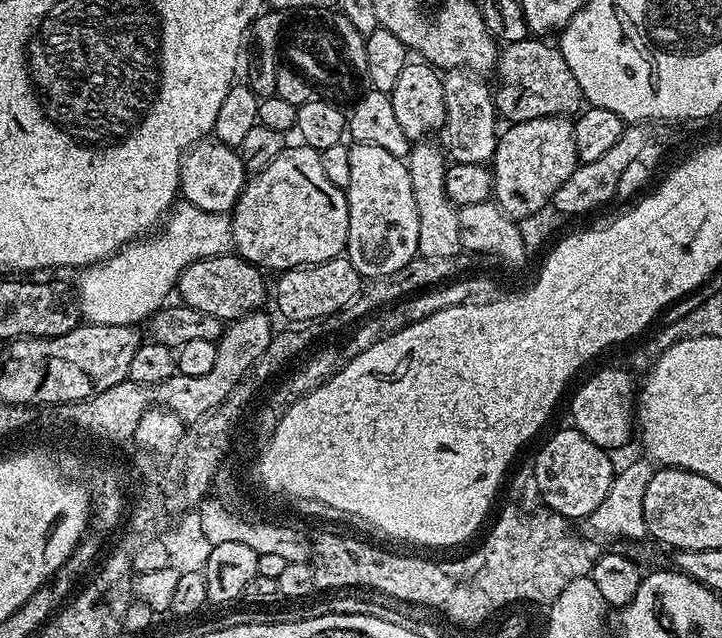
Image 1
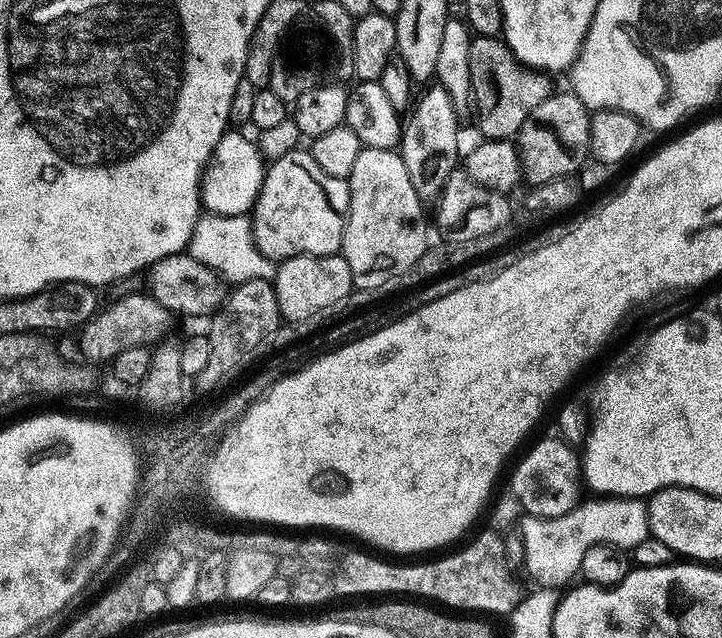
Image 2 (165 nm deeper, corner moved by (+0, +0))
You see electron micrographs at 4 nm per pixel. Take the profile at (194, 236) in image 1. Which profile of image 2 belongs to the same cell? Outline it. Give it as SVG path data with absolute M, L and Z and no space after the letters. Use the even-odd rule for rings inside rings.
M201 214L192 231L190 253L203 266L215 272L225 285L235 286L251 280L275 281L277 261L266 258L254 240L252 221L243 216L213 216Z

